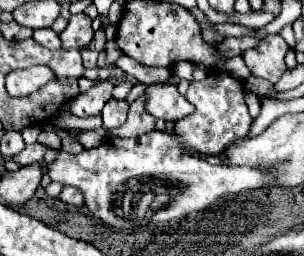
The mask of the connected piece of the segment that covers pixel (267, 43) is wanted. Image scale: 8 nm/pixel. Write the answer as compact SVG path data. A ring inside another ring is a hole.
M268 35L256 47L244 51L242 59L252 75L276 83L280 75L286 71L286 63L284 63L286 51L288 45L280 35Z

